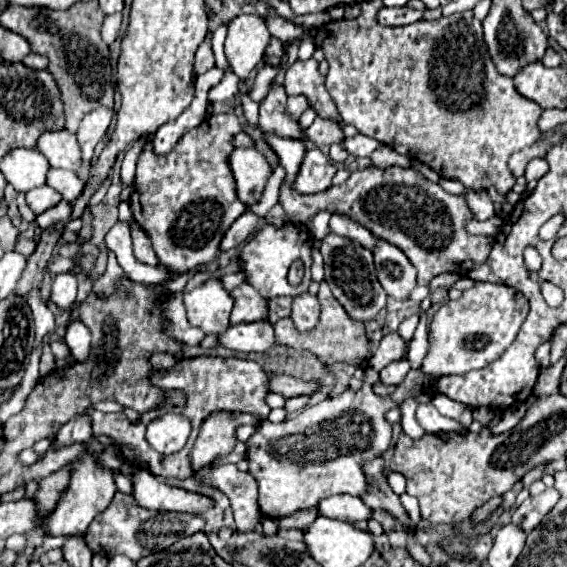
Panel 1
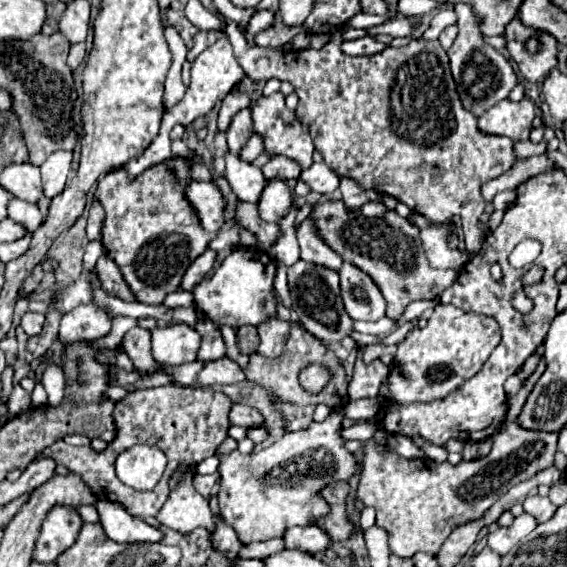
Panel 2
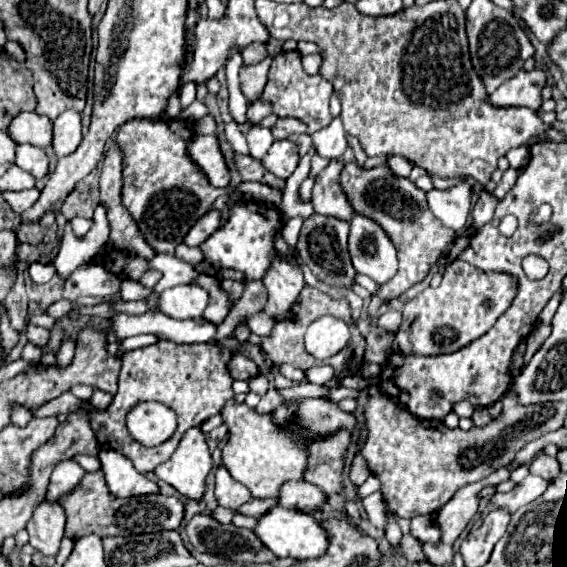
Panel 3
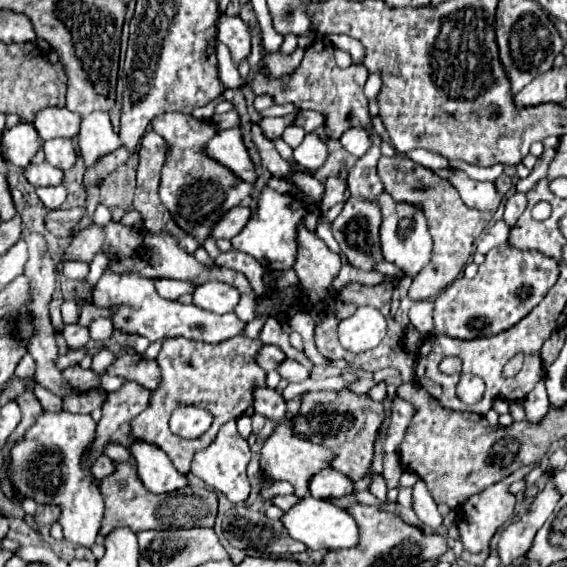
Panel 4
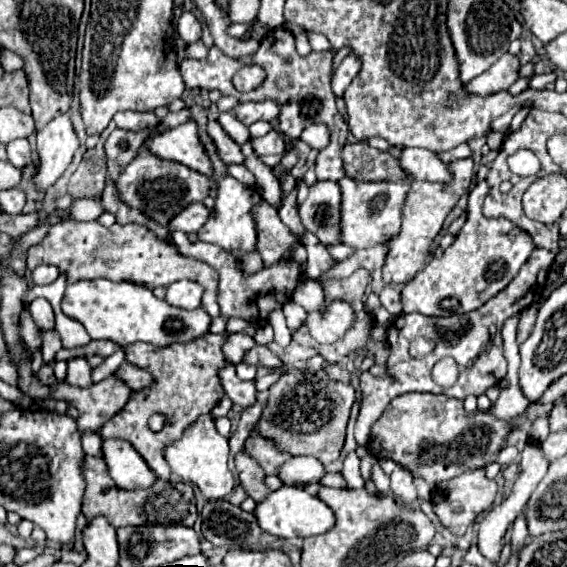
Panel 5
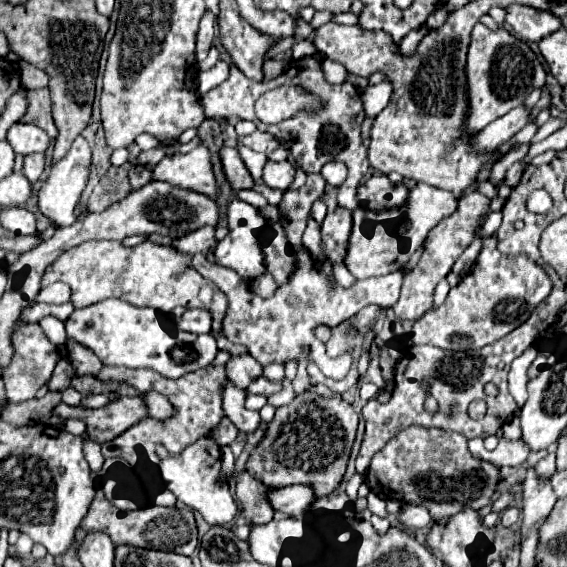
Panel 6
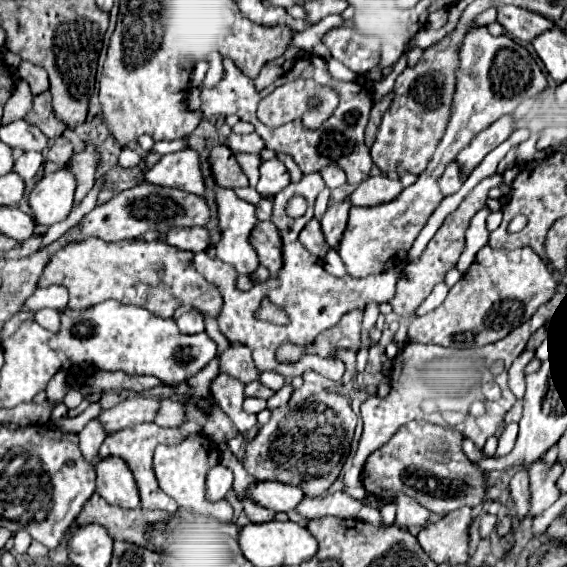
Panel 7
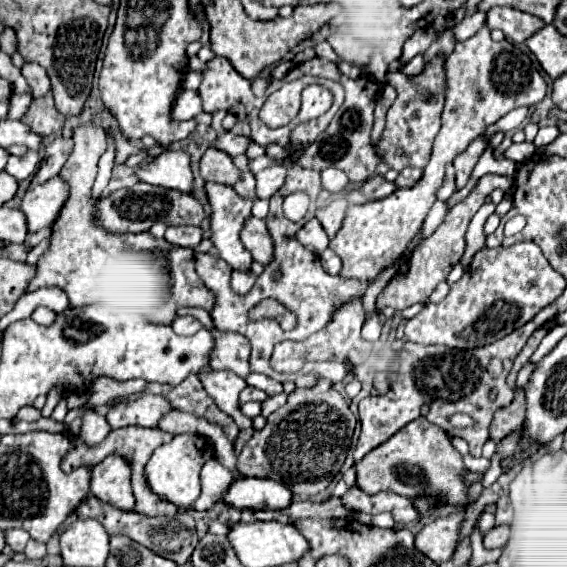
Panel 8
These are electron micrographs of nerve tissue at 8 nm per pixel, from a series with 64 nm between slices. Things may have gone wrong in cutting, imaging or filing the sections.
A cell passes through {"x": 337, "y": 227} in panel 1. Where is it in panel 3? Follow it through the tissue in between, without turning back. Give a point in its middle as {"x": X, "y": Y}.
{"x": 329, "y": 199}

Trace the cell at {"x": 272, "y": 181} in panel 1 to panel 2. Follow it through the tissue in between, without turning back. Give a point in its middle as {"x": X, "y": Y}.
{"x": 230, "y": 241}

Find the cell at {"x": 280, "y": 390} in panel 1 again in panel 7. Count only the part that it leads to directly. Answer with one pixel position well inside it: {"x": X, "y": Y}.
{"x": 236, "y": 361}

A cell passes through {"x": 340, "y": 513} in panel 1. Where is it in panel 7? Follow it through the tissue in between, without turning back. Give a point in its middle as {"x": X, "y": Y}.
{"x": 280, "y": 497}

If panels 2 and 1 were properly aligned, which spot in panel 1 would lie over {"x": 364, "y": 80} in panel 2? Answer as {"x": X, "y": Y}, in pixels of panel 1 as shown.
{"x": 397, "y": 49}

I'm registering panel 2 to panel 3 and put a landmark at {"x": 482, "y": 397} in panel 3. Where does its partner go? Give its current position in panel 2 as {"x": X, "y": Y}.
{"x": 474, "y": 435}

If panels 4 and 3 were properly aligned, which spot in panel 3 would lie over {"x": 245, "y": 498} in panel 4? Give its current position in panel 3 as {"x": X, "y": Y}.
{"x": 206, "y": 504}

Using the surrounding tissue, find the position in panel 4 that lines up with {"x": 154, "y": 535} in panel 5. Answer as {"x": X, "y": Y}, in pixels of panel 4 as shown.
{"x": 171, "y": 539}

